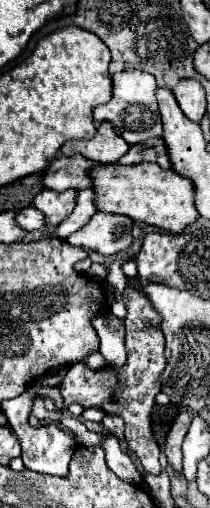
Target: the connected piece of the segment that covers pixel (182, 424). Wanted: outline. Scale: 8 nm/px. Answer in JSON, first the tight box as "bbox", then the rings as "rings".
{"bbox":[165,412,193,472],"rings":[[[179,412],[179,416],[175,418],[175,422],[167,434],[167,440],[165,440],[165,456],[177,472],[181,472],[181,442],[189,430],[191,420],[193,418],[189,412]]]}

